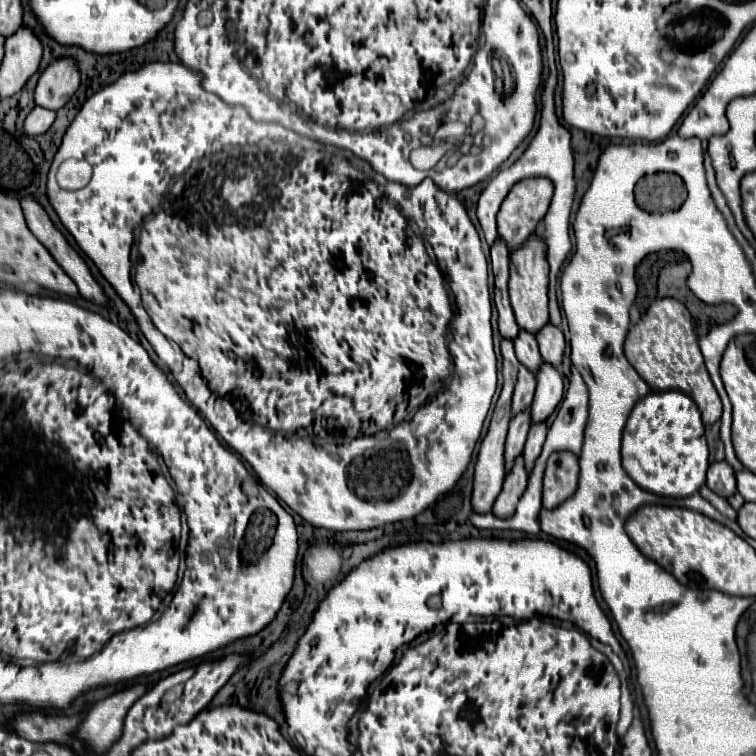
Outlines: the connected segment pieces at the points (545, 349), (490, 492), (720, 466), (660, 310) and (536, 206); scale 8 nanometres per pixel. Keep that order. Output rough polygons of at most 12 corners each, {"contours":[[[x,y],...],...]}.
{"contours":[[[546,323],[536,333],[542,359],[558,367],[566,347],[562,329]],[[502,337],[502,393],[480,445],[472,507],[492,509],[504,477],[518,359]],[[726,461],[708,469],[706,485],[720,497],[736,493],[736,473]],[[654,299],[630,327],[626,359],[652,391],[722,415],[690,311]],[[522,179],[498,211],[510,251],[536,231],[554,183]]]}

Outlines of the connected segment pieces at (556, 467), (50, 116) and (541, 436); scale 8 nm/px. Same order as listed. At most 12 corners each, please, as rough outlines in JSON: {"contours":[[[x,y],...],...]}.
{"contours":[[[578,455],[546,461],[542,505],[552,509],[578,487]],[[36,105],[24,121],[28,135],[50,129],[56,111]],[[546,421],[532,423],[524,445],[530,471],[546,439]]]}

